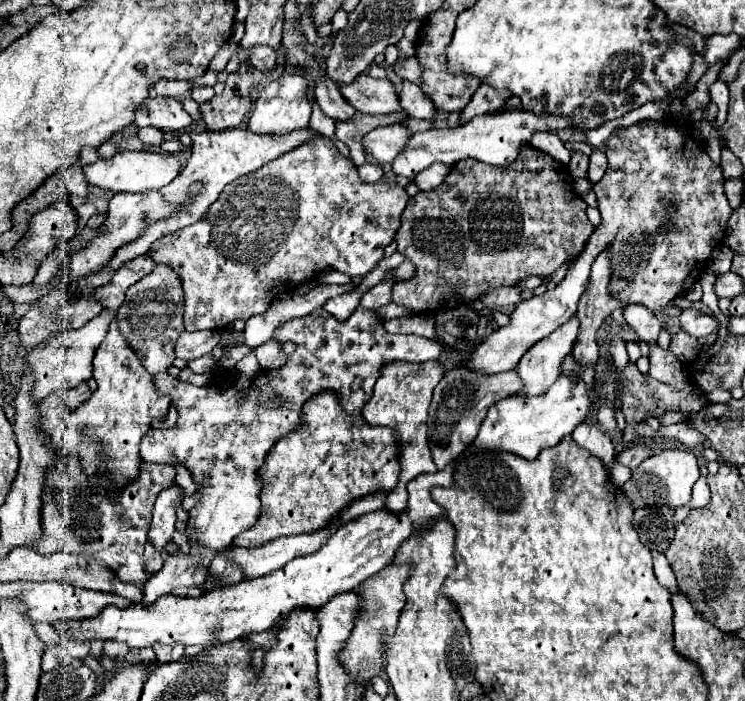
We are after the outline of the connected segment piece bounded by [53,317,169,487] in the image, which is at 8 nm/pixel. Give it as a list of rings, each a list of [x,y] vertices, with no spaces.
[[[117,317],[111,321],[105,341],[97,347],[93,357],[93,379],[97,381],[97,391],[87,403],[77,411],[69,413],[65,421],[55,431],[55,447],[65,457],[67,453],[77,453],[81,465],[89,477],[103,473],[111,479],[113,487],[129,483],[139,473],[139,441],[147,433],[151,419],[163,419],[169,407],[169,397],[157,393],[153,385],[153,375],[141,365],[141,359],[129,349],[125,337],[117,329]]]

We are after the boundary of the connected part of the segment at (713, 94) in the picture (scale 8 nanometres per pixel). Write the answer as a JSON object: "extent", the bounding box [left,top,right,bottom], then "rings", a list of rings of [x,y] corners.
{"extent":[709,81,729,125],"rings":[[[715,81],[715,83],[709,87],[709,97],[711,97],[711,103],[715,103],[715,105],[719,107],[717,123],[723,125],[725,119],[727,119],[727,109],[729,109],[729,87],[727,87],[727,83]]]}

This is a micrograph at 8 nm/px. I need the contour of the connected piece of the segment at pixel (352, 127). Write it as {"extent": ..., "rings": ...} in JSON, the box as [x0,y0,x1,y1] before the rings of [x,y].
{"extent":[335,111,407,163],"rings":[[[401,111],[401,113],[391,113],[391,115],[363,115],[363,113],[357,113],[355,119],[347,121],[347,123],[335,123],[335,137],[339,141],[343,141],[349,151],[351,151],[351,157],[355,157],[355,163],[363,163],[365,161],[365,155],[363,155],[363,147],[361,147],[361,139],[365,133],[369,133],[371,129],[379,127],[379,125],[389,125],[389,123],[395,123],[395,121],[401,121],[405,119],[407,113]]]}

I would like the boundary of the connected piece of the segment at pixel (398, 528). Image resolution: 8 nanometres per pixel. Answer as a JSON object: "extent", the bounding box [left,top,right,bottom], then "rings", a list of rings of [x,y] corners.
{"extent":[67,461,455,649],"rings":[[[451,461],[443,471],[437,471],[433,475],[417,475],[415,481],[409,483],[409,501],[403,513],[377,509],[373,513],[355,517],[349,523],[341,525],[337,533],[331,535],[319,551],[297,557],[275,573],[251,581],[243,579],[241,583],[227,585],[213,593],[205,593],[197,599],[167,595],[157,599],[149,607],[143,607],[141,603],[133,603],[129,609],[107,605],[93,619],[69,621],[67,635],[77,641],[95,637],[115,639],[125,641],[131,649],[141,649],[151,647],[155,641],[179,641],[183,645],[209,645],[213,641],[229,643],[241,635],[253,631],[259,633],[275,625],[281,625],[289,617],[289,613],[295,611],[295,607],[317,609],[325,605],[333,595],[353,591],[365,579],[387,567],[393,561],[397,547],[415,531],[415,527],[427,527],[431,519],[441,517],[445,513],[445,509],[433,501],[431,489],[453,485],[453,469],[455,461]]]}

